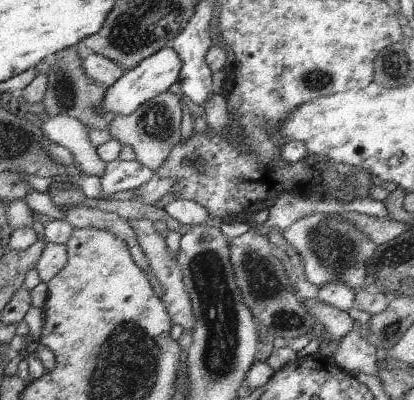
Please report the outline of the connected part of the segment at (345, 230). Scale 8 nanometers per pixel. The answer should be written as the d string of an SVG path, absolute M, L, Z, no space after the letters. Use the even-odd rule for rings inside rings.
M315 214L287 227L282 234L302 257L308 281L319 289L330 280L346 280L354 290L370 285L365 278L365 264L377 247L362 232L355 230L347 222L326 220L324 214Z

